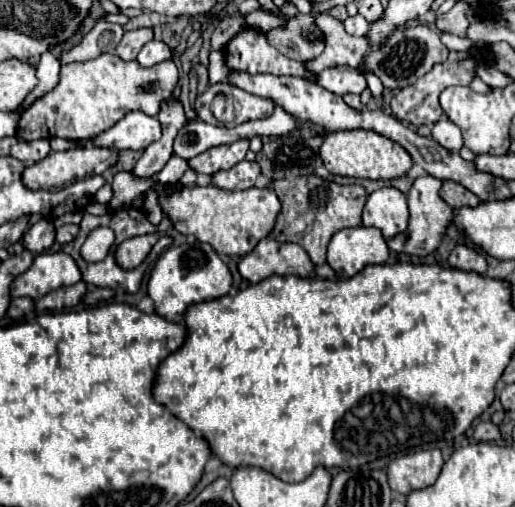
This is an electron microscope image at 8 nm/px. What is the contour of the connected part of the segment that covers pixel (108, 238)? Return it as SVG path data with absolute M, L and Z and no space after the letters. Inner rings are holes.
M97 227L89 233L87 241L83 243L81 247L81 257L87 261L87 263L95 263L95 261L101 261L105 259L105 255L109 253L111 245L115 241L115 235L109 227Z

